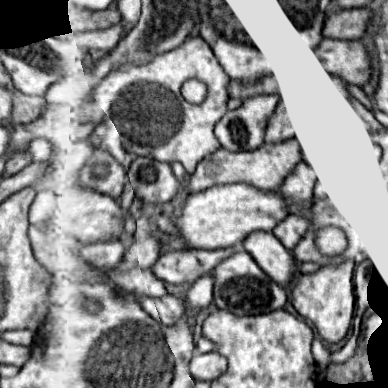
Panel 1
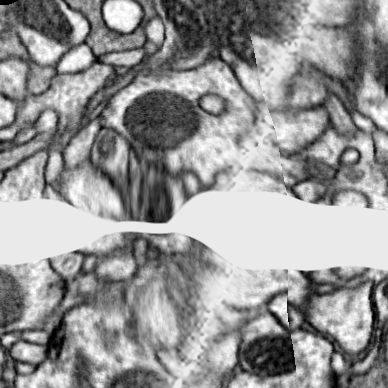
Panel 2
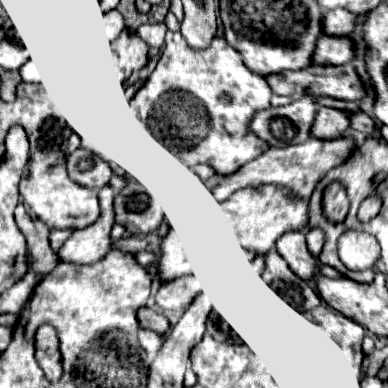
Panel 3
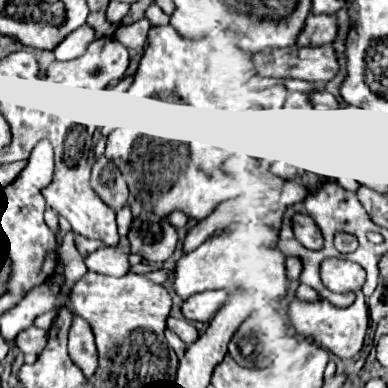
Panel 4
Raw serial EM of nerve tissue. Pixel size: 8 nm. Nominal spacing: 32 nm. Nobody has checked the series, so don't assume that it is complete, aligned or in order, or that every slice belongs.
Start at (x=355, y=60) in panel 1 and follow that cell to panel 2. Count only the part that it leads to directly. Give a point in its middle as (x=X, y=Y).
(x=328, y=49)

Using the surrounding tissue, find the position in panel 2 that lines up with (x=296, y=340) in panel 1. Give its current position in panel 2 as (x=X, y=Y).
(x=316, y=356)

